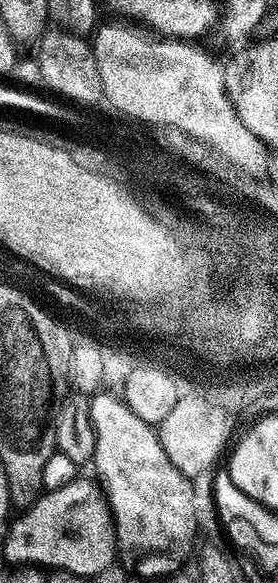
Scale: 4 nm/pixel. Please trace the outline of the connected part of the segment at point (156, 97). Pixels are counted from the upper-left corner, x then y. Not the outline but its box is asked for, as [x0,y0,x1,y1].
[93,21,262,159]

